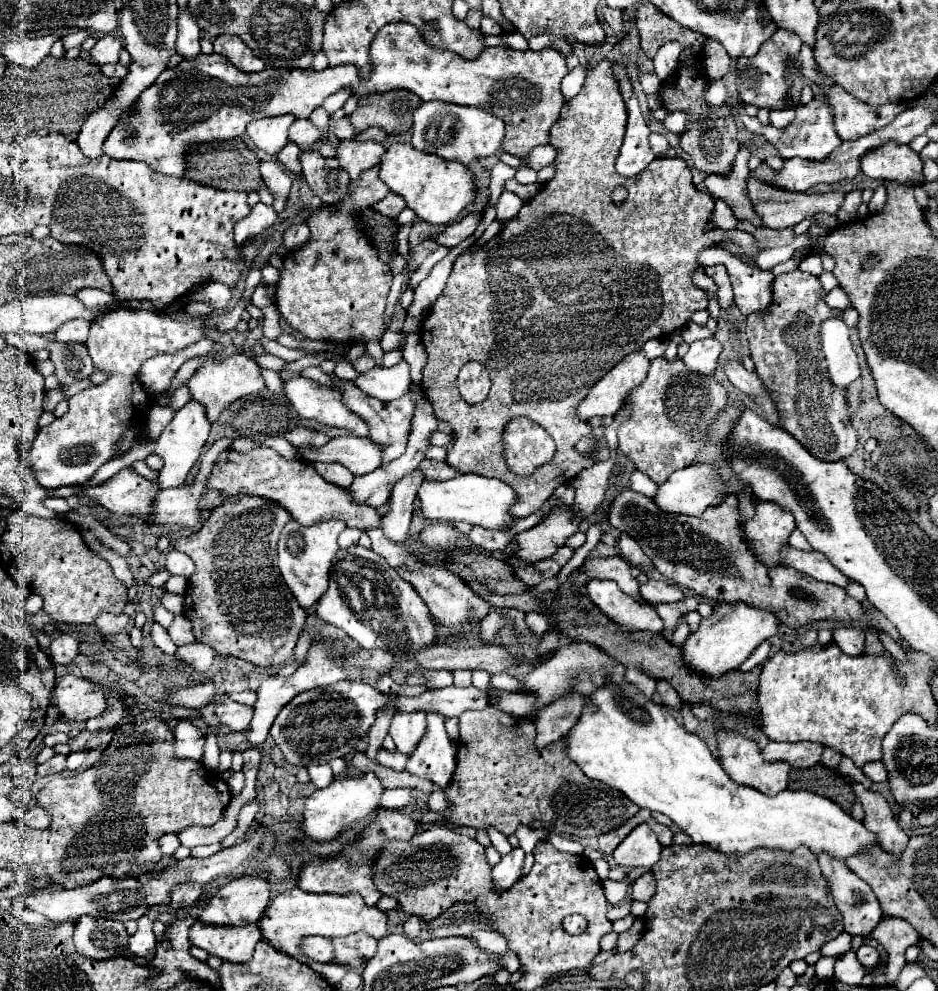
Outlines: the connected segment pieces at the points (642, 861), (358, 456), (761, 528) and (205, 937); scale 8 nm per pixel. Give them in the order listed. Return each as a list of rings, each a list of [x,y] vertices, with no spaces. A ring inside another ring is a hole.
[[[646,823],[638,825],[614,851],[614,861],[622,867],[650,869],[660,859],[662,845]]]
[[[344,435],[334,437],[322,447],[296,447],[300,459],[314,463],[314,461],[326,461],[326,463],[342,463],[348,467],[354,475],[366,475],[380,467],[382,461],[382,447],[372,443],[370,439]]]
[[[760,501],[756,505],[756,515],[748,523],[742,525],[742,535],[750,543],[750,549],[754,551],[758,561],[762,561],[766,567],[776,567],[776,565],[782,565],[780,551],[782,551],[782,547],[788,545],[788,537],[794,529],[796,529],[794,517],[788,511],[774,507],[774,503],[762,503]]]
[[[196,923],[190,929],[192,945],[204,949],[208,955],[216,955],[222,961],[246,963],[254,953],[254,945],[260,941],[258,925],[250,927],[202,927]]]

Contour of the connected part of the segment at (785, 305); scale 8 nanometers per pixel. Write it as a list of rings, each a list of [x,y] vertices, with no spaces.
[[[800,269],[782,273],[774,279],[774,301],[766,315],[750,315],[746,323],[746,337],[750,341],[750,355],[756,365],[756,373],[762,379],[764,387],[772,393],[772,403],[780,417],[778,427],[794,435],[798,443],[802,443],[810,455],[820,461],[840,461],[850,457],[856,451],[858,437],[850,425],[850,415],[846,409],[846,391],[838,391],[828,381],[826,361],[822,359],[822,347],[818,339],[818,323],[830,317],[842,318],[838,309],[830,309],[824,301],[826,291],[820,285],[820,279],[812,273],[804,273]]]

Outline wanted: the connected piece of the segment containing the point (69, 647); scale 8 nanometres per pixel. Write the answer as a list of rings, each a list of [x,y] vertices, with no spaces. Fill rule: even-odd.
[[[62,633],[56,637],[50,645],[50,659],[54,665],[66,665],[72,663],[74,657],[80,653],[80,639],[70,633]]]

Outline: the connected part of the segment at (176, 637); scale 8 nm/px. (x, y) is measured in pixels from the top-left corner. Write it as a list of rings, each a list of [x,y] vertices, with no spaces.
[[[182,613],[174,617],[172,625],[168,627],[168,633],[170,633],[170,637],[172,637],[172,641],[176,645],[186,645],[186,643],[196,641],[194,633],[192,633],[192,625],[190,625],[190,621]]]

